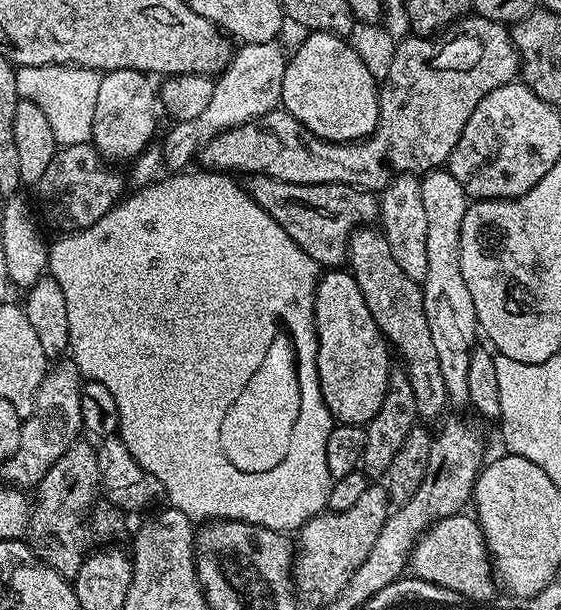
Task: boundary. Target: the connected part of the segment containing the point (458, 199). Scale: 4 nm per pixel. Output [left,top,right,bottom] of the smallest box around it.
[420,168,479,409]

